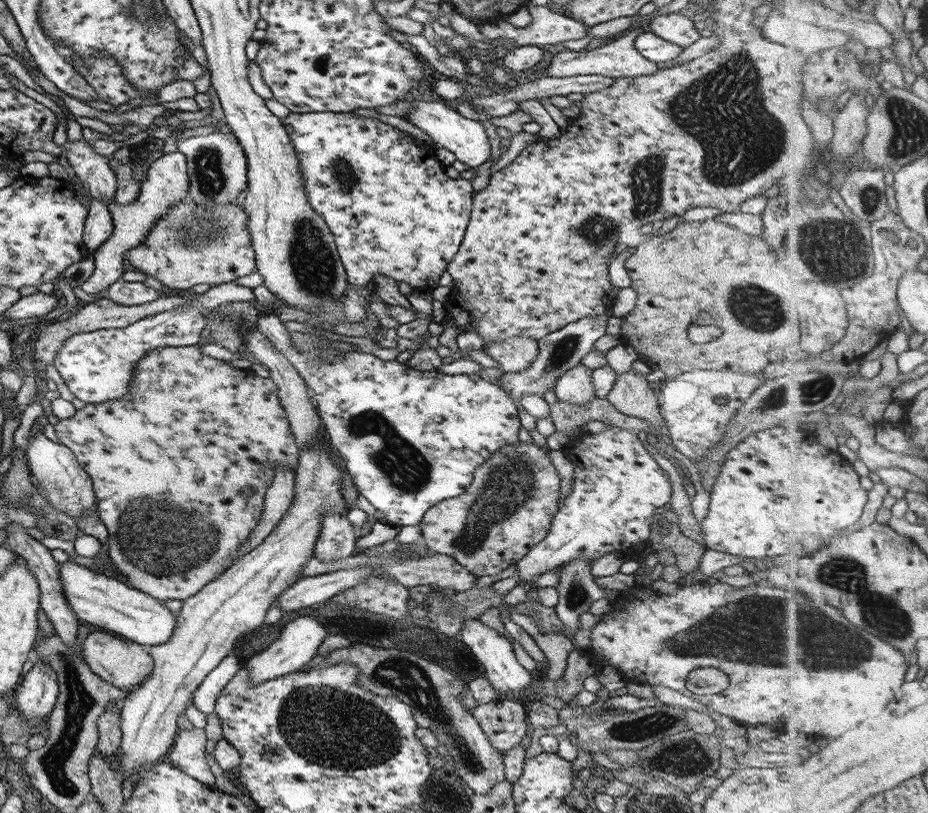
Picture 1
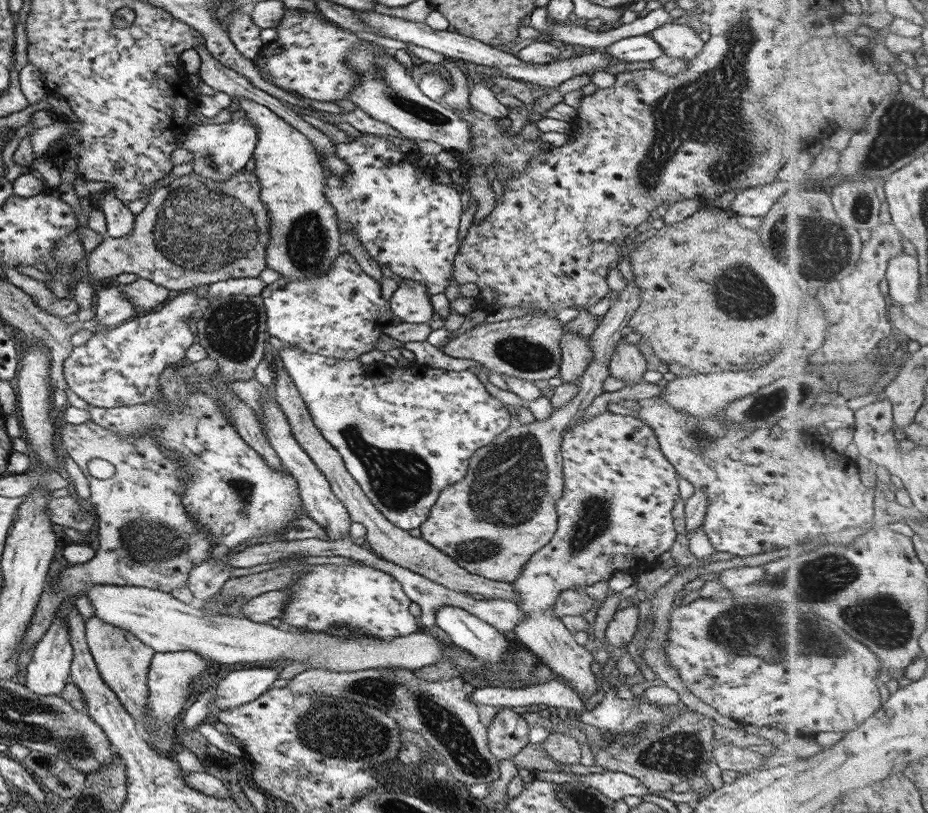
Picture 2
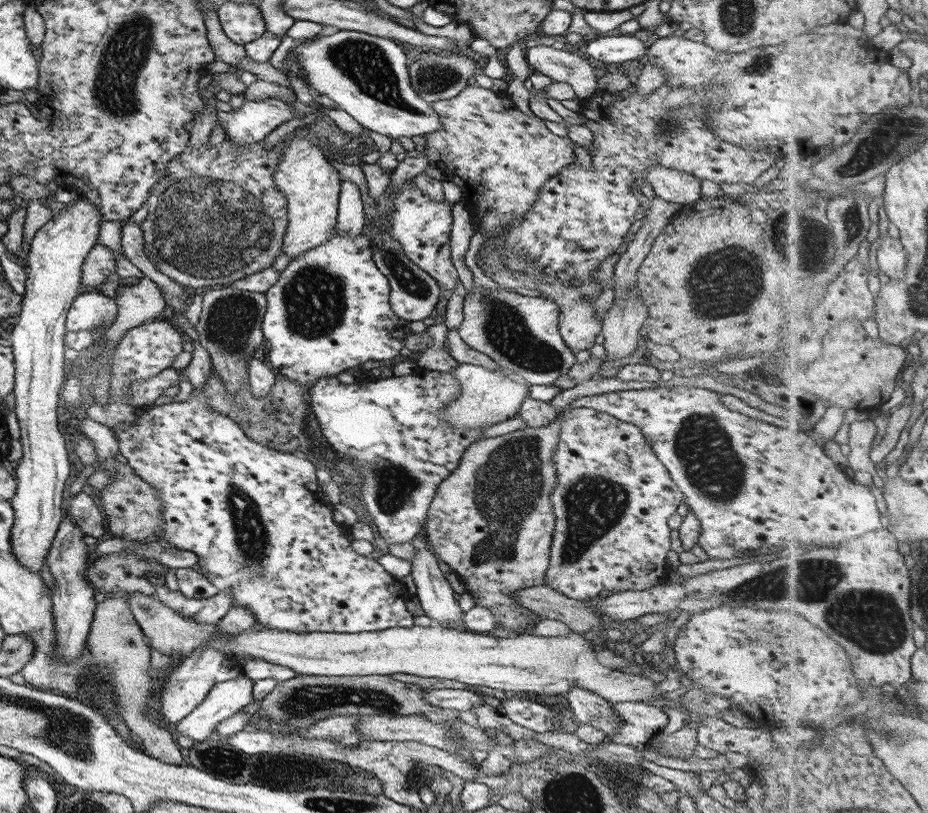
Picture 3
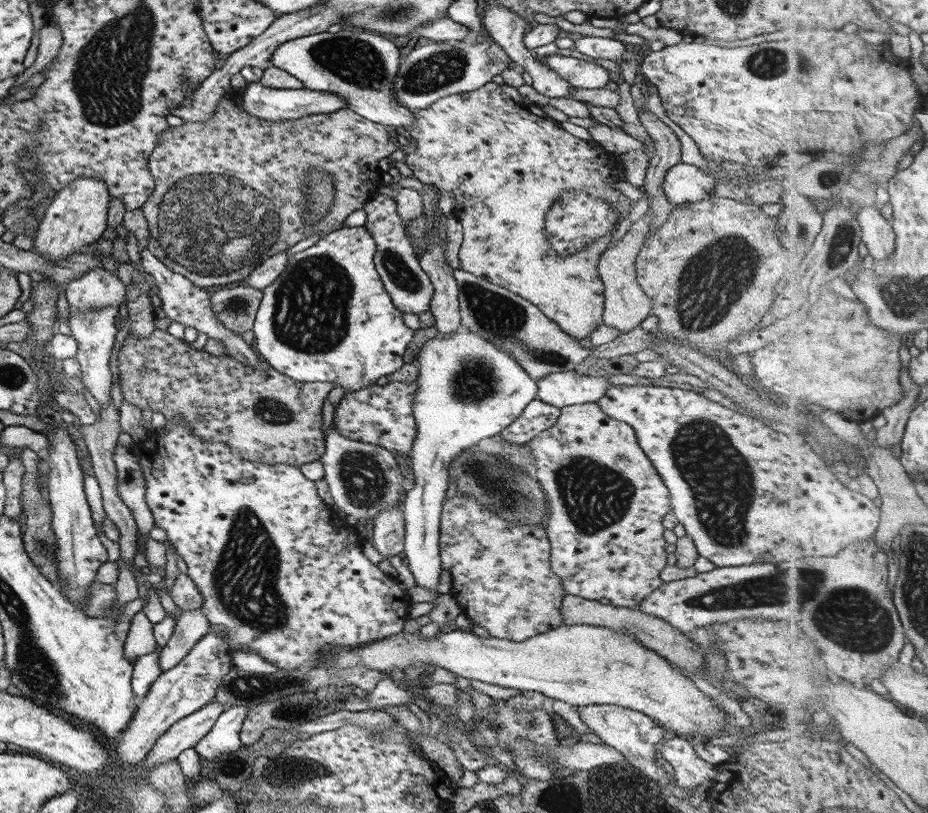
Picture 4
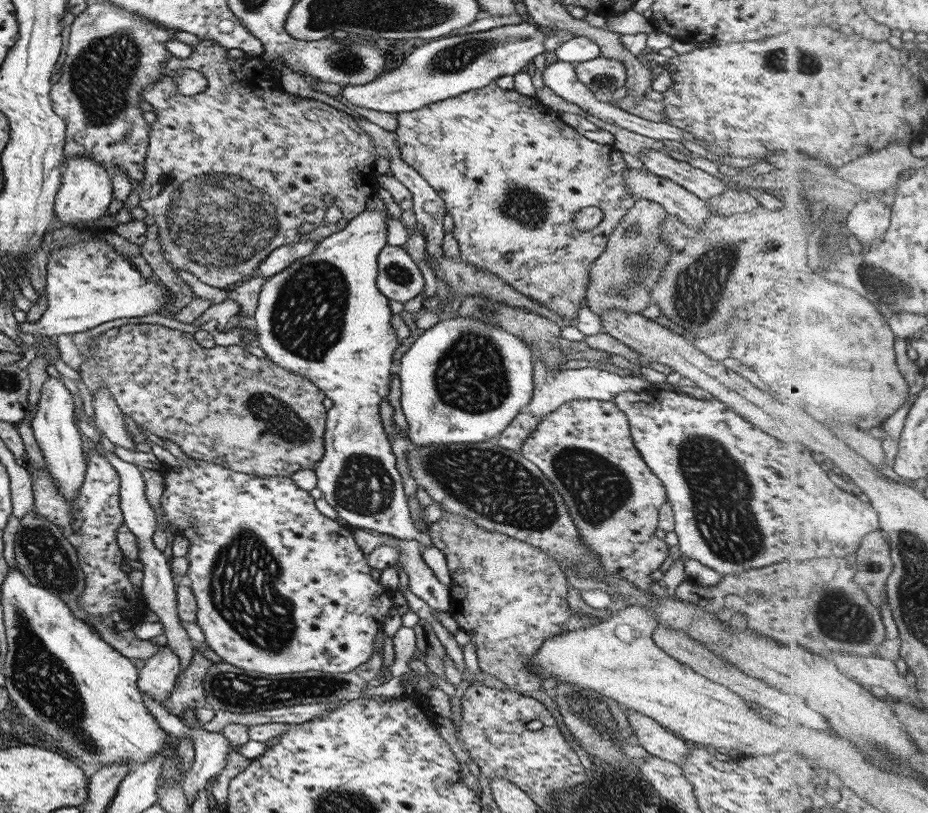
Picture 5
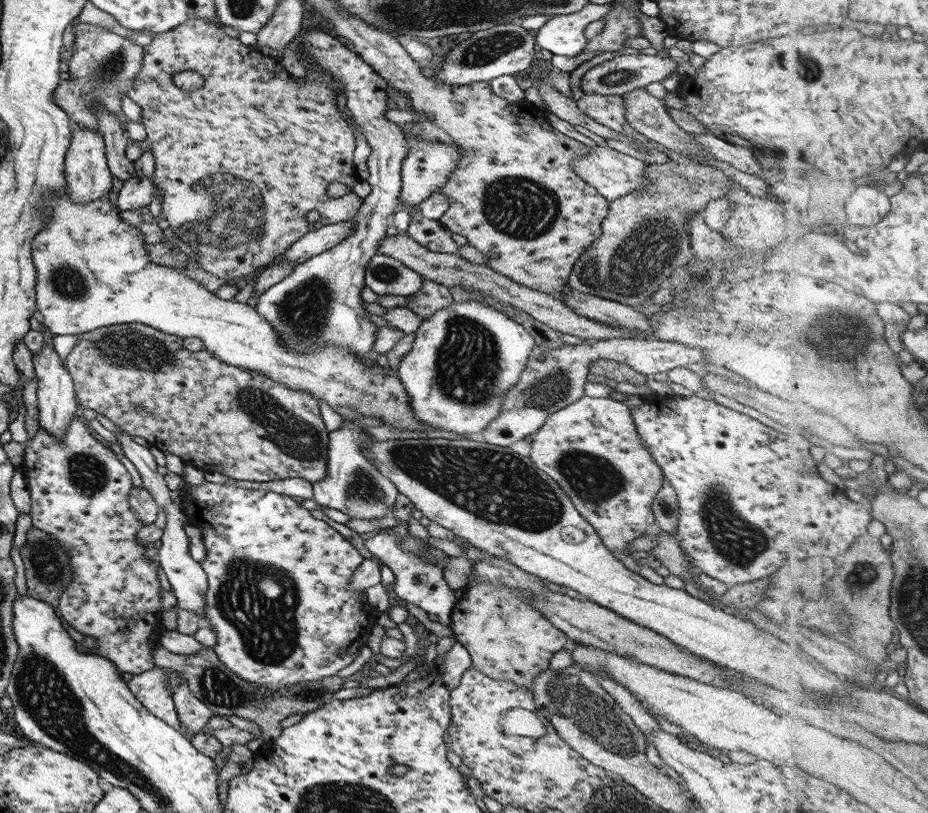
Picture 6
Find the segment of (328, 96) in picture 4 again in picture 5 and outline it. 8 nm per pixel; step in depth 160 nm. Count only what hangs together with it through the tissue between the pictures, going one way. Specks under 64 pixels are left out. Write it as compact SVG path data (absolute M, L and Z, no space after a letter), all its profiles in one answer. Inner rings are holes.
M523 23L431 39L413 49L399 66L383 72L375 80L342 87L341 100L359 108L395 115L417 111L432 102L445 101L491 84L500 76L525 71L526 64L544 51L543 40L545 36L541 28Z

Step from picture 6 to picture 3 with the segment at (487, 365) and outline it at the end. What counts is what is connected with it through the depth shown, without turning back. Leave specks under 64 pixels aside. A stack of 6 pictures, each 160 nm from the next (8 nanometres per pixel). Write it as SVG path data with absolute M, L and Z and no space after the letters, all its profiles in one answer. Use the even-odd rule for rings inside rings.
M457 363L451 371L447 371L459 381L461 385L460 395L452 400L444 410L442 421L452 427L462 429L483 429L503 422L520 410L523 398L528 396L528 388L525 382L517 379L505 369L491 364L491 368L485 369L481 365L471 365L467 363ZM422 524L422 530L418 534L413 541L411 540L416 550L414 559L410 563L409 574L416 586L416 594L414 596L418 598L420 607L431 623L447 624L447 626L456 631L465 631L467 628L464 622L464 612L459 609L459 605L454 599L454 592L445 580L441 568L437 565L437 558L435 558L433 553L427 551L427 547L423 543L426 540L424 524Z

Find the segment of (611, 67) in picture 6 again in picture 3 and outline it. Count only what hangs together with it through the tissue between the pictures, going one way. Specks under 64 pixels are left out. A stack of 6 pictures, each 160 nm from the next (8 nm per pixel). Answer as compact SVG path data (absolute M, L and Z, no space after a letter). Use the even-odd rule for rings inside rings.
M538 45L524 48L523 56L531 70L547 75L553 81L570 84L577 99L587 99L600 92L596 69L587 60L570 52L570 48L553 49Z

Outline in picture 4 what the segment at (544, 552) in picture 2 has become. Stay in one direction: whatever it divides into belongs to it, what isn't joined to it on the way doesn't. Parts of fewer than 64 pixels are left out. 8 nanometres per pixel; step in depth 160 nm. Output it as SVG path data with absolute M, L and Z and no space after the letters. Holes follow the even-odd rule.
M594 402L572 404L571 406L560 408L553 426L533 437L527 442L527 445L534 460L534 478L540 484L545 495L545 501L547 501L546 514L548 514L548 517L546 518L544 531L550 542L550 555L548 558L550 569L559 579L564 592L596 601L599 598L607 598L610 604L616 607L635 607L646 594L653 592L662 583L661 579L659 579L659 572L661 572L661 568L665 566L665 560L667 560L663 549L666 542L662 535L664 531L662 518L670 510L667 487L663 484L647 455L639 448L634 430L626 422L609 418ZM582 705L577 707L577 714L579 720L583 725L587 726L594 735L599 737L601 743L612 746L623 755L626 762L639 770L642 774L653 779L659 786L663 788L667 778L674 786L674 776L668 776L665 773L665 764L657 762L655 759L654 747L656 743L662 740L662 728L656 723L639 712L628 710L627 708L620 708L619 706L609 705Z

